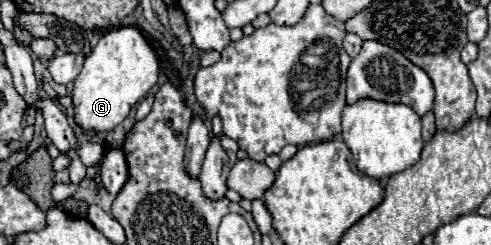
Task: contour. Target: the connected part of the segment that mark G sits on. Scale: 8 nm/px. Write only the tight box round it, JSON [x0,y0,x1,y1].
[74,26,158,132]

